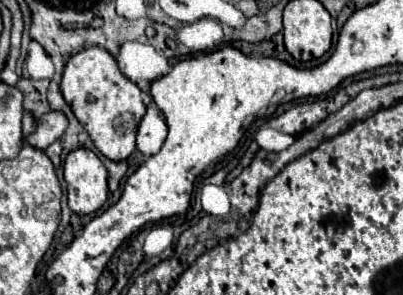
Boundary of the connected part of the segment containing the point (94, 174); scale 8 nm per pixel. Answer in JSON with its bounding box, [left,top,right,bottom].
[65,149,109,215]

